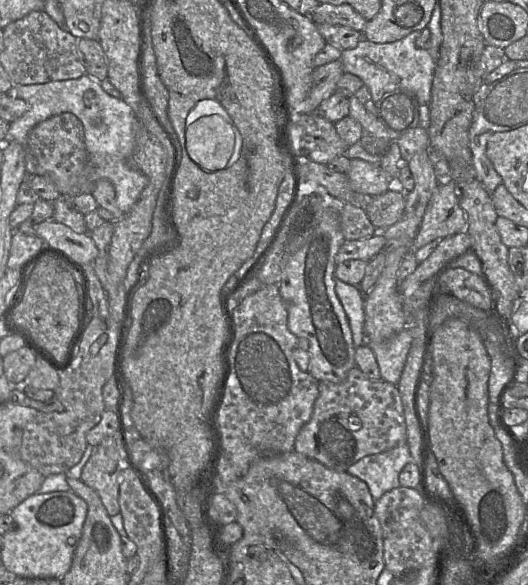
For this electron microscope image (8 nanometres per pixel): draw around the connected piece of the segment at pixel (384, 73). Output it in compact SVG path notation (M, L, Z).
M413 31L398 41L383 44L360 40L355 48L341 51L340 61L343 73L357 76L369 89L373 103L396 89L413 92L418 103L419 126L426 130L430 126L431 88L436 62L428 50L415 46L420 33Z

